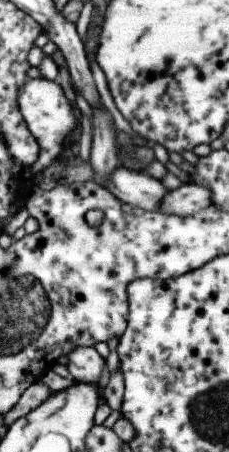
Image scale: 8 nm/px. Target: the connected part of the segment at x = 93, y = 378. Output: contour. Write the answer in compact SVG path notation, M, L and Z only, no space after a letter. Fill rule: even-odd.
M76 347L76 350L67 354L69 358L66 364L69 375L77 382L98 383L103 365L106 361L91 347Z

